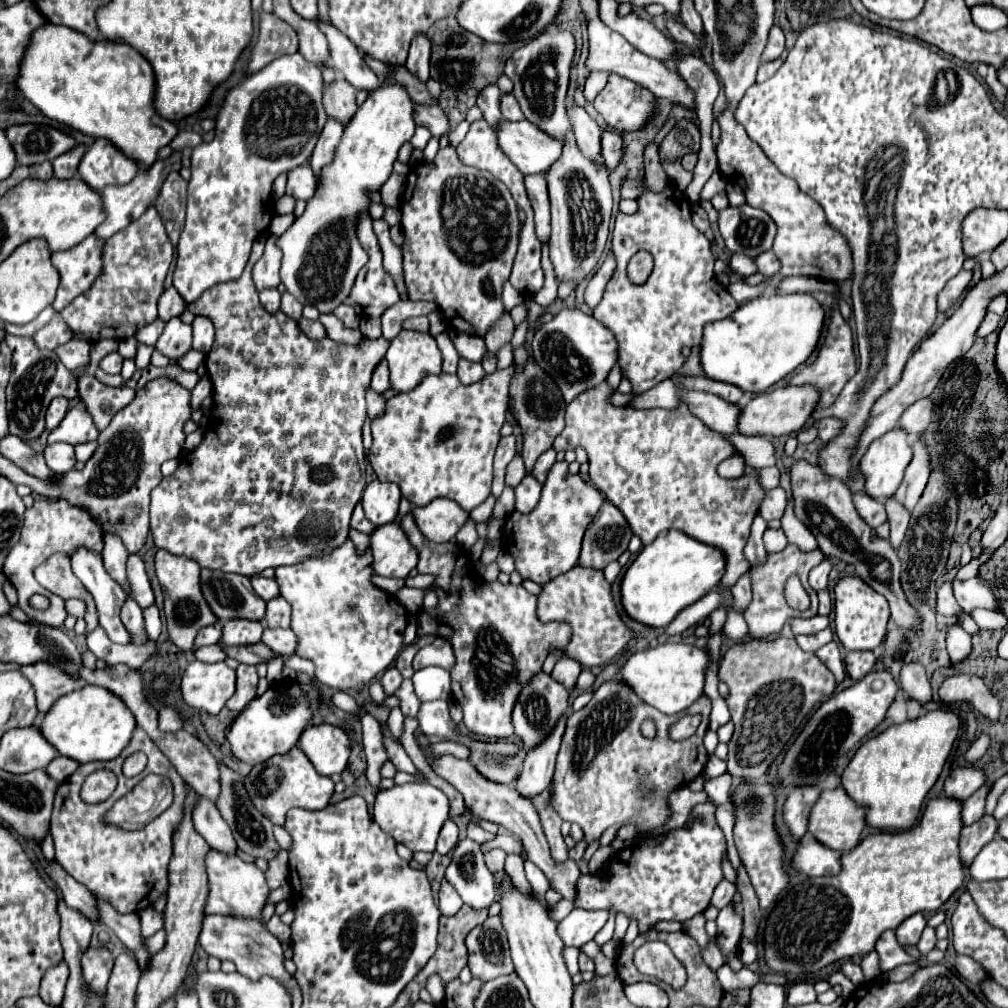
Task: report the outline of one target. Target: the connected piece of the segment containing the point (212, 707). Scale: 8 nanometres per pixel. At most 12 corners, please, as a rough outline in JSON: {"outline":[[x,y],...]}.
{"outline":[[193,661],[181,679],[189,707],[217,715],[235,693],[225,663]]}

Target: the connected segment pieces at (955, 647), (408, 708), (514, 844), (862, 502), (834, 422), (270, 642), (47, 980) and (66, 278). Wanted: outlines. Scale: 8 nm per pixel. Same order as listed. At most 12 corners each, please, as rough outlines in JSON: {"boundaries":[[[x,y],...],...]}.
{"boundaries":[[[959,625],[945,635],[951,663],[959,663],[971,652],[969,633]],[[403,679],[395,697],[403,715],[417,715],[421,701],[411,679]],[[497,835],[481,845],[484,854],[497,847],[527,859],[523,843],[513,835]],[[853,497],[859,515],[877,529],[887,521],[885,505],[867,497]],[[825,417],[817,423],[819,439],[827,443],[843,429],[843,421]],[[265,627],[261,641],[279,655],[293,655],[291,629]],[[65,961],[47,969],[39,989],[49,1005],[61,1005],[67,977]],[[89,235],[51,255],[61,275],[53,309],[91,289],[101,273],[103,243]]]}

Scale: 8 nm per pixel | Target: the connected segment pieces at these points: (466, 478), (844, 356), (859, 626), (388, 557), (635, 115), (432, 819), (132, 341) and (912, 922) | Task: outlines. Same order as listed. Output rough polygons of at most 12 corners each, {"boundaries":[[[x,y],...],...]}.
{"boundaries":[[[513,367],[429,375],[371,423],[411,505],[491,493]],[[833,309],[817,359],[789,385],[811,383],[829,407],[857,373],[853,331]],[[863,579],[835,585],[835,633],[847,651],[875,651],[887,599]],[[399,523],[371,533],[373,571],[405,579],[417,549]],[[611,75],[595,109],[617,131],[641,131],[655,95]],[[429,783],[377,793],[375,823],[411,851],[435,851],[449,799]],[[134,336],[120,340],[118,352],[135,360],[138,341]],[[915,913],[903,921],[895,937],[901,947],[917,945],[925,917]]]}

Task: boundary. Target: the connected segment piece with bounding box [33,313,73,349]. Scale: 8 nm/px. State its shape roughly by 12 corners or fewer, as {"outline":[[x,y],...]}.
{"outline":[[59,313],[33,335],[37,347],[55,349],[73,339]]}

